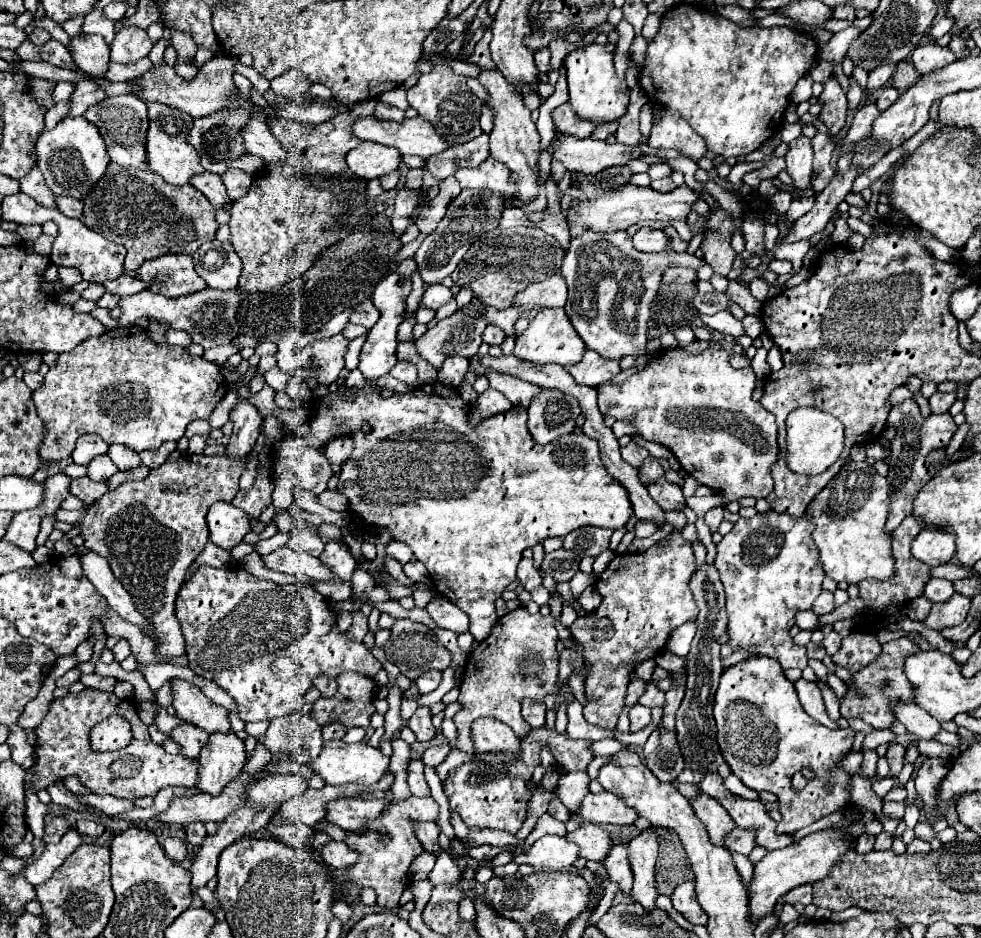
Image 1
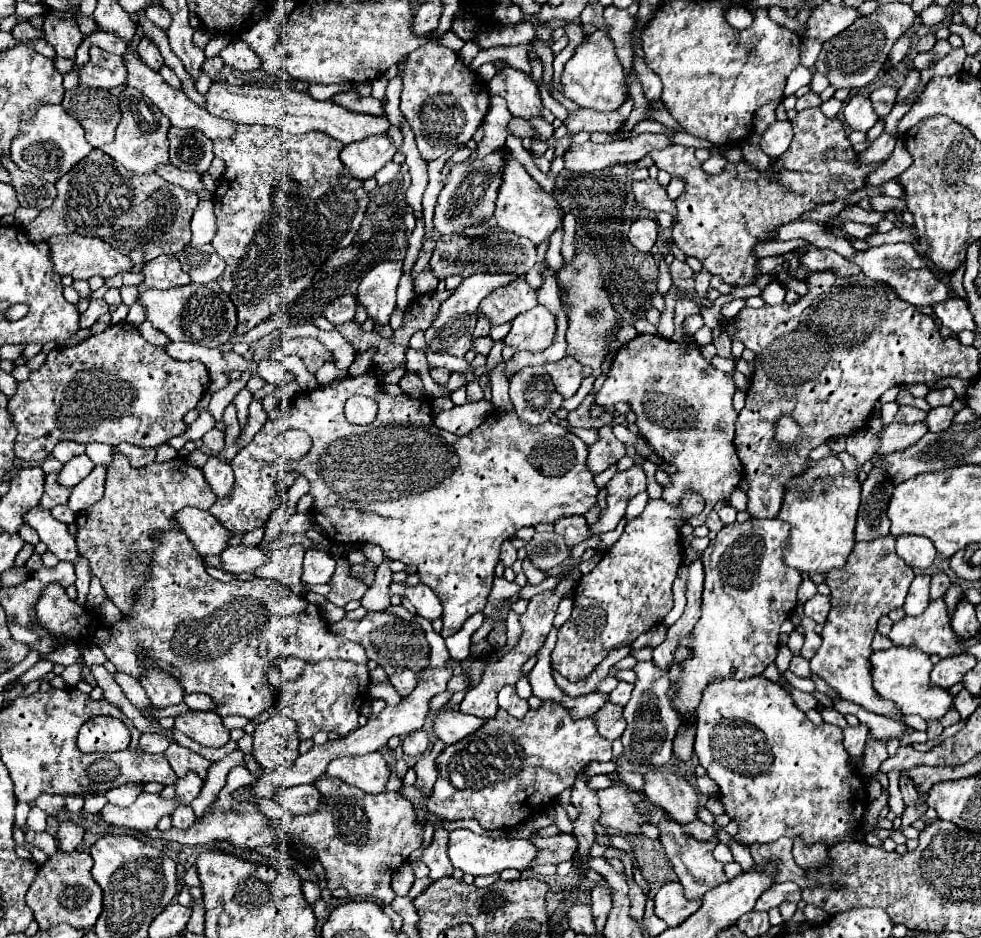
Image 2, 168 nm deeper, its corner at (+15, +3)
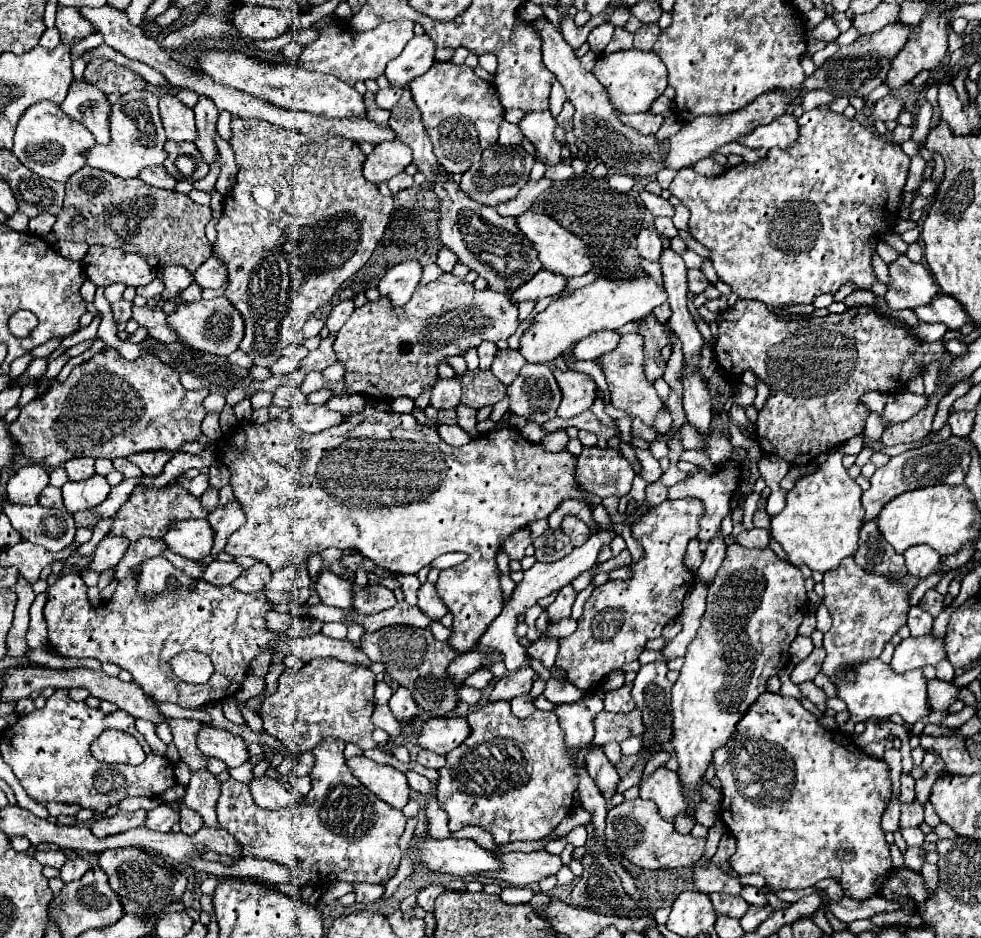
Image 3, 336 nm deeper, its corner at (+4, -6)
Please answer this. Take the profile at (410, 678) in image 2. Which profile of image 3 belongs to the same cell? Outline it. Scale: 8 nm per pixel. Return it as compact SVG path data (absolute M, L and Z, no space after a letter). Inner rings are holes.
M398 687L396 689L396 693L392 695L392 699L390 699L388 705L390 705L394 717L400 723L406 723L406 721L412 721L412 719L420 717L420 707L416 707L410 691L404 689L404 687Z

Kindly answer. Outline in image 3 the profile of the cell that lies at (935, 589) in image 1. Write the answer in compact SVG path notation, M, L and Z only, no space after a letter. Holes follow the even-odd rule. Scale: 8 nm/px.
M914 605L908 611L908 627L910 627L912 637L928 635L928 633L932 633L932 615L922 611L920 605Z

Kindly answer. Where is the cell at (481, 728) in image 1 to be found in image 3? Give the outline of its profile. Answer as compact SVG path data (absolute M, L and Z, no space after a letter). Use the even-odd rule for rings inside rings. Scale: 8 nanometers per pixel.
M464 717L428 719L420 725L416 743L420 745L420 749L446 755L466 739L468 731L470 727Z

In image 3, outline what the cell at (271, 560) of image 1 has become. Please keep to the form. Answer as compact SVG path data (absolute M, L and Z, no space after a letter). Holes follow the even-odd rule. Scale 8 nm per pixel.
M216 561L216 563L210 563L210 565L202 571L202 577L200 577L200 579L206 581L206 583L210 583L210 585L224 587L224 585L230 585L240 573L242 573L242 567L240 567L240 565Z

